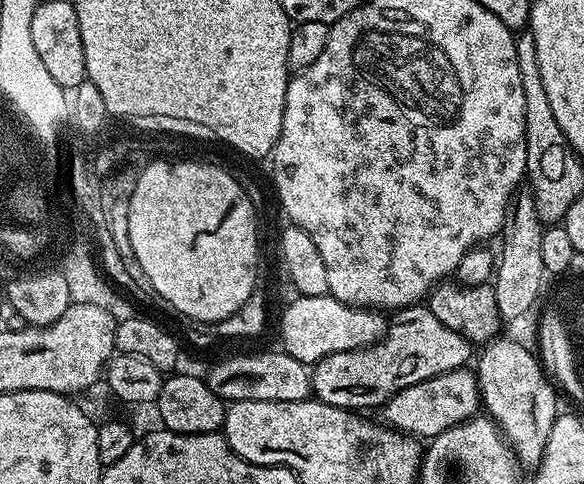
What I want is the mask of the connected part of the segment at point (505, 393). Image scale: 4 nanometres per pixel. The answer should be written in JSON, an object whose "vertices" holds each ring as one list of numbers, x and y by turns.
{"vertices":[[504,336,489,341,475,358,474,372,480,382,480,399,487,416,500,426,504,440,521,466,535,467,546,451,548,436,558,416,556,393,540,357,533,350,531,353,526,346]]}

